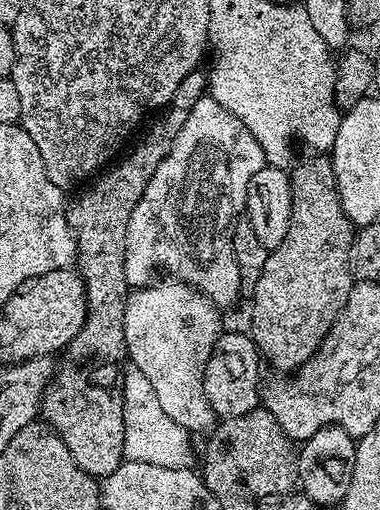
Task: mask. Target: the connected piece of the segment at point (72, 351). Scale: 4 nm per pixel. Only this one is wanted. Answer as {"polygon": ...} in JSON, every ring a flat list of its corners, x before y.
{"polygon":[[201,68,191,71,183,79,183,84,175,88,175,96,164,107,163,113,157,116,162,118,155,119,153,127,133,147,128,147,129,155,126,158,118,157,104,173,94,177,88,183,90,186,74,202,72,199,67,210,70,223,75,227,83,262,85,258,83,277,89,311,85,314,83,328,63,351,65,359,59,362,59,369,41,399,39,414,60,434,79,465,98,480,113,474,125,458,127,351,123,316,125,302,131,293,125,275,127,224,147,184,151,184,155,168,159,168,167,152,171,152,171,144,175,136,179,136,179,128,183,128,191,108,195,108,196,102,206,94,206,71]]}

